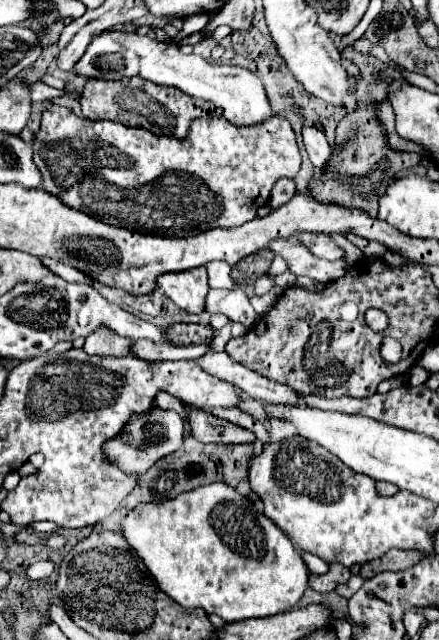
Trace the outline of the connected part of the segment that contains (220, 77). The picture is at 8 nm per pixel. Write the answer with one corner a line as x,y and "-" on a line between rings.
105,30
93,36
91,44
87,46
87,52
75,64
75,78
117,80
117,78
131,78
131,76
139,76
155,84
175,86
195,98
211,100
215,106
223,110
223,116
235,126
259,124
261,120
267,120
273,116
273,110
269,106
261,80
249,70
239,66
211,64
205,58
195,54
185,56
181,54
179,46
165,44
146,35
139,36
135,32

